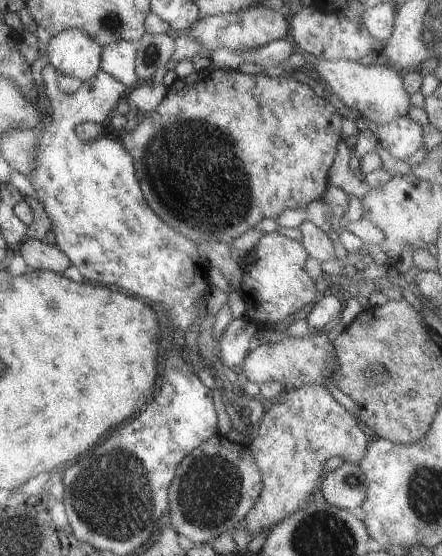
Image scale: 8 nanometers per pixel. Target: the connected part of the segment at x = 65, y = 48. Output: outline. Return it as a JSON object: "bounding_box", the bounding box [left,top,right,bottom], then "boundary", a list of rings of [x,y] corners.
{"bounding_box":[45,29,102,81],"boundary":[[[65,29],[45,44],[48,63],[78,81],[89,80],[99,71],[102,48],[80,29]]]}

